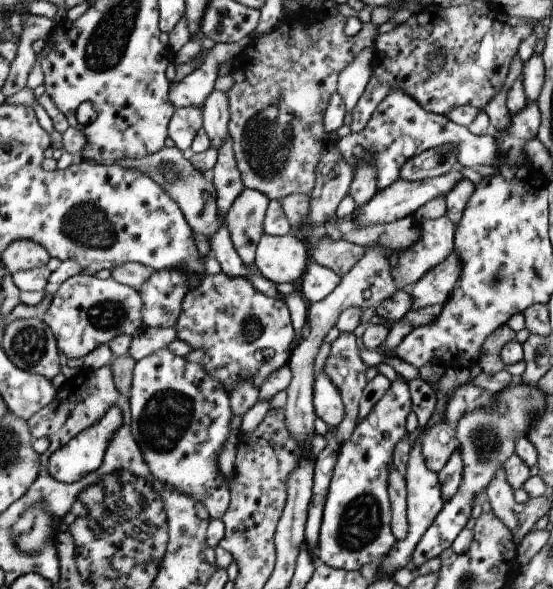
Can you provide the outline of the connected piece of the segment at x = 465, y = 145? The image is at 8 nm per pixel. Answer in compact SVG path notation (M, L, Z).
M395 89L391 90L381 103L374 107L361 131L352 132L338 138L335 142L340 154L344 157L344 162L350 165L352 171L356 164L356 158L352 155L353 146L363 146L364 150L370 153L377 170L377 191L399 179L398 171L406 159L443 144L454 146L459 163L465 164L466 167L475 168L476 165L495 167L502 162L501 153L496 149L494 137L490 131L482 136L471 134L467 128L454 124L444 115L427 113L411 96Z

